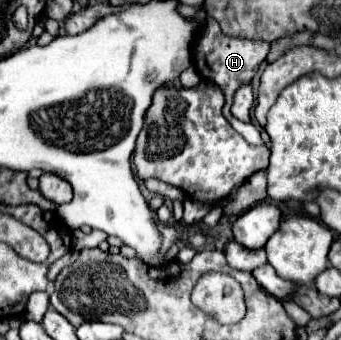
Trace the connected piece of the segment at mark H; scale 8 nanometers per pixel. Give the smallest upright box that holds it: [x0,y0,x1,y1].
[195,18,269,144]

